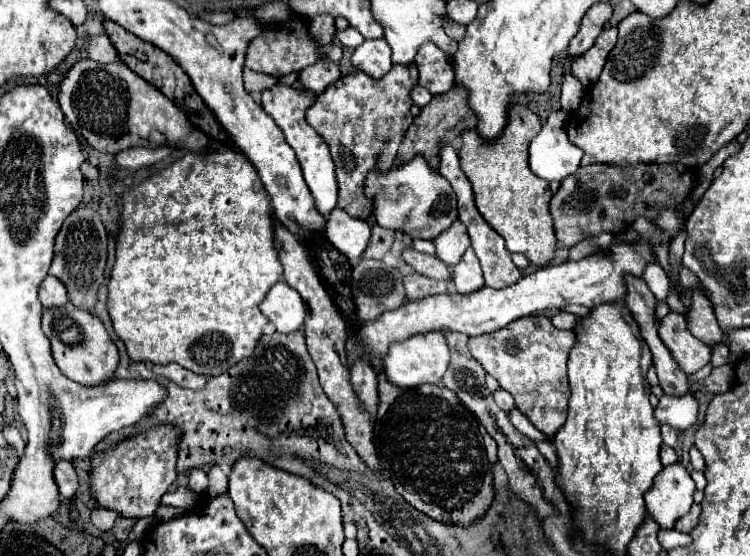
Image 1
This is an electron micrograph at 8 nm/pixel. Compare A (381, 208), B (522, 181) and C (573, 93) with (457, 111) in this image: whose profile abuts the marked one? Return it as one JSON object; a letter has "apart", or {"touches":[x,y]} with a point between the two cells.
{"A":{"touches":[414,156]},"B":{"touches":[467,128]},"C":"apart"}

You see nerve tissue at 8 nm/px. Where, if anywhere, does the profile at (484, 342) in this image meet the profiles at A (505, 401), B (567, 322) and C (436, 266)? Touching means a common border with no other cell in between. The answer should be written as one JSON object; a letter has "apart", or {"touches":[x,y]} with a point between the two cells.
{"A":{"touches":[508,393]},"B":{"touches":[558,327]},"C":"apart"}

